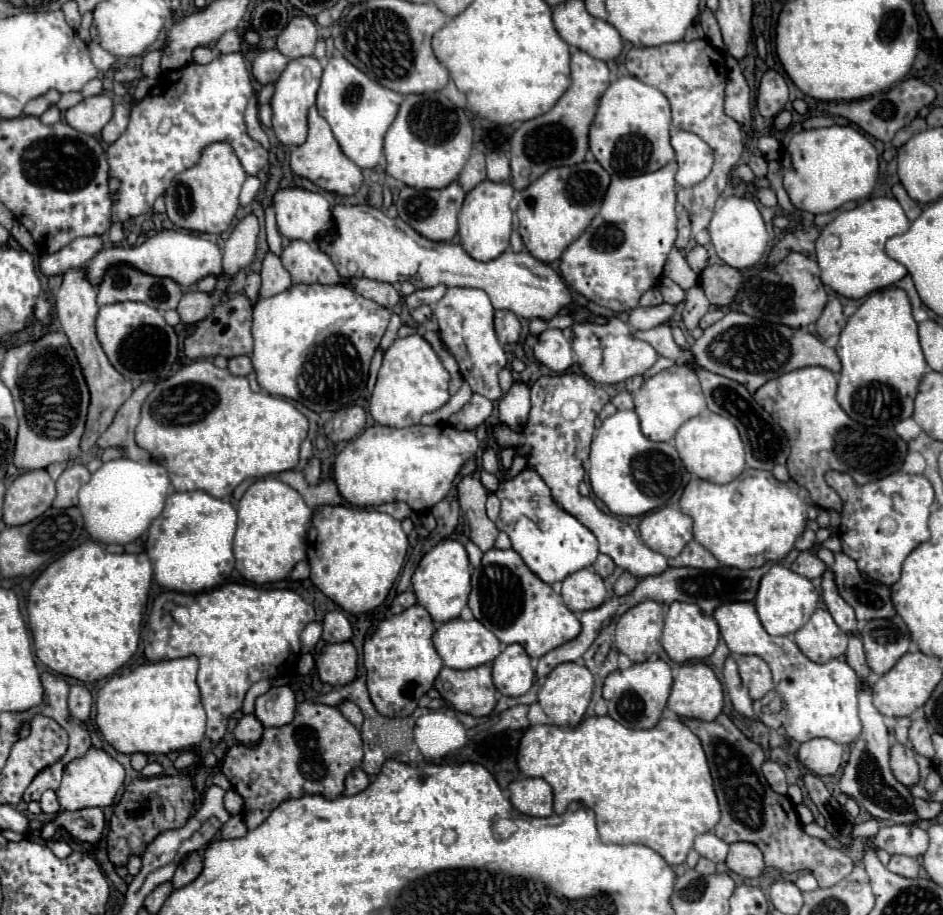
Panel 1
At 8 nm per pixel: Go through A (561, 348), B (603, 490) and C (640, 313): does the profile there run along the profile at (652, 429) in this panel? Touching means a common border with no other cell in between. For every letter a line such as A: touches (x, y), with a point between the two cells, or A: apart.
A: apart
B: touches (645, 435)
C: apart

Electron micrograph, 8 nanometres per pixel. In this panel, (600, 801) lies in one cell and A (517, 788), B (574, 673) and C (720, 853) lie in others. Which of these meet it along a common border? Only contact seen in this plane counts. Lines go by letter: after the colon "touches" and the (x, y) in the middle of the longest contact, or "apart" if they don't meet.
A: touches (548, 783)
B: touches (572, 726)
C: touches (699, 835)

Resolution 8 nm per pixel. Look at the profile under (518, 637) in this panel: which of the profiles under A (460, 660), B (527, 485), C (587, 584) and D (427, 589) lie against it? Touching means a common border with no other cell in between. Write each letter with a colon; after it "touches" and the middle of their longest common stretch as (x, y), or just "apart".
A: touches (490, 630)
B: touches (530, 569)
C: touches (564, 602)
D: touches (470, 585)

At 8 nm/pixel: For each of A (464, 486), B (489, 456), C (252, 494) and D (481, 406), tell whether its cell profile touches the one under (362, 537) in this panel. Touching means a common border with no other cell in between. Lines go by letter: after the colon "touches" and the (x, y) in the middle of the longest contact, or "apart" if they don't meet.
A: apart
B: apart
C: touches (305, 542)
D: apart

